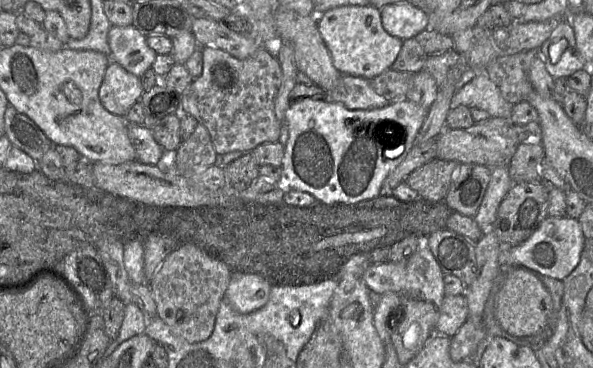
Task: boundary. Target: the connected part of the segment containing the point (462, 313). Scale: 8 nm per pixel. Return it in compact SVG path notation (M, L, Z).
M465 294L445 295L435 332L453 337L468 318L468 302Z

